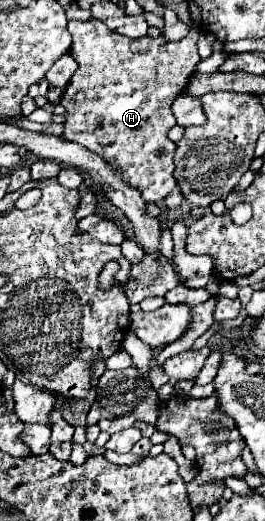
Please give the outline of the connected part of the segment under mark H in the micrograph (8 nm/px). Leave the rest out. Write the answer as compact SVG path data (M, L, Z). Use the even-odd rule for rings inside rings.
M94 17L88 21L68 21L68 31L72 35L70 55L76 59L78 69L72 75L60 101L68 109L62 137L80 143L100 157L106 157L106 161L118 165L122 173L126 173L126 181L140 189L142 197L148 203L164 201L166 195L176 187L172 161L174 143L166 137L168 129L176 125L172 103L180 93L184 93L194 75L194 67L200 61L196 47L200 33L194 29L180 41L168 41L162 35L156 39L140 37L138 41L130 41L128 37L110 31L102 21Z

